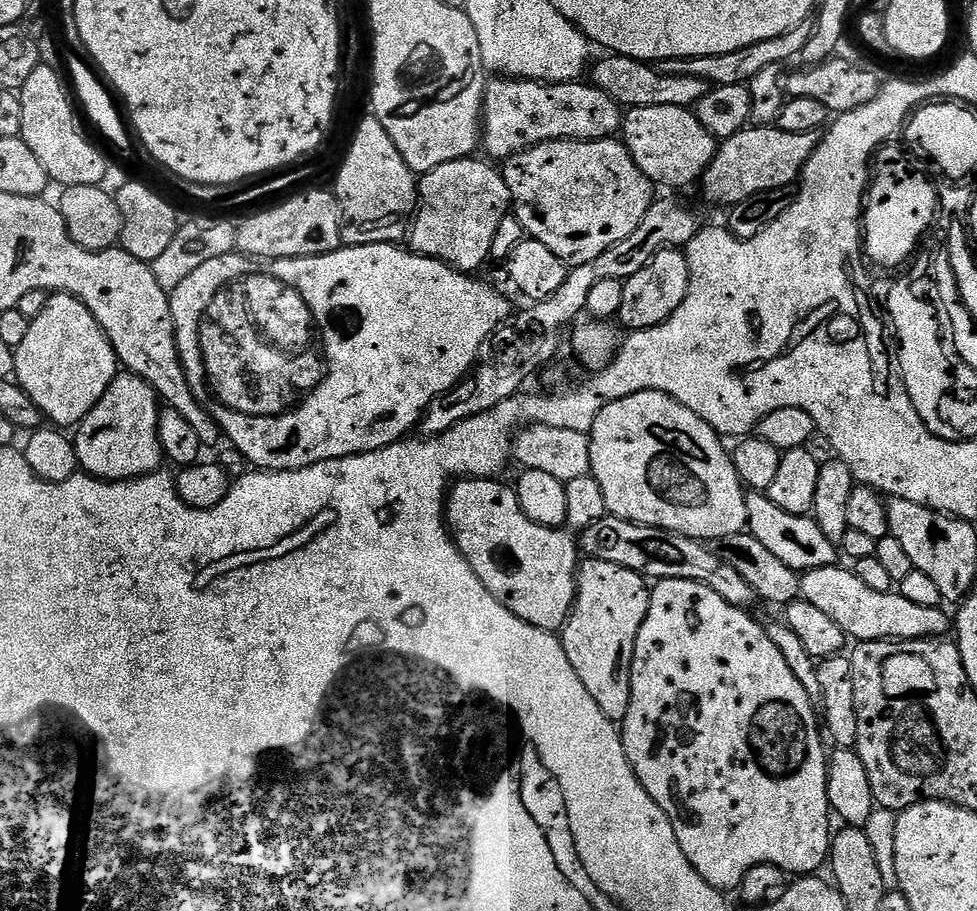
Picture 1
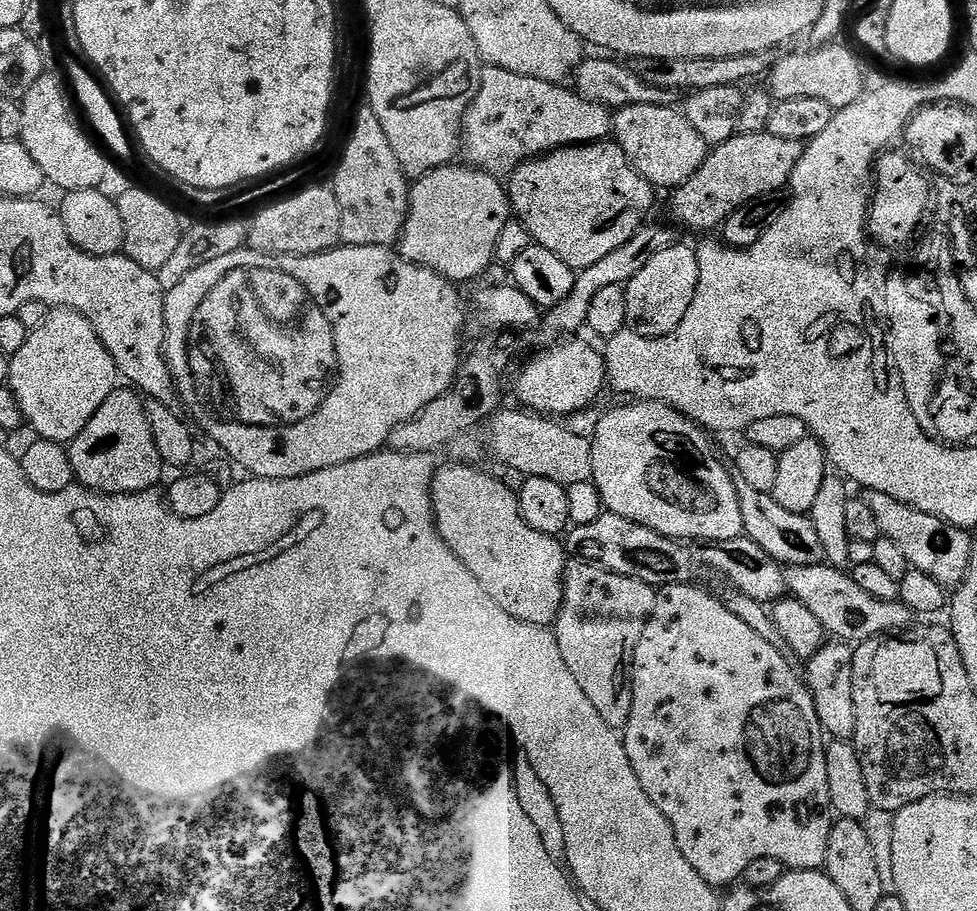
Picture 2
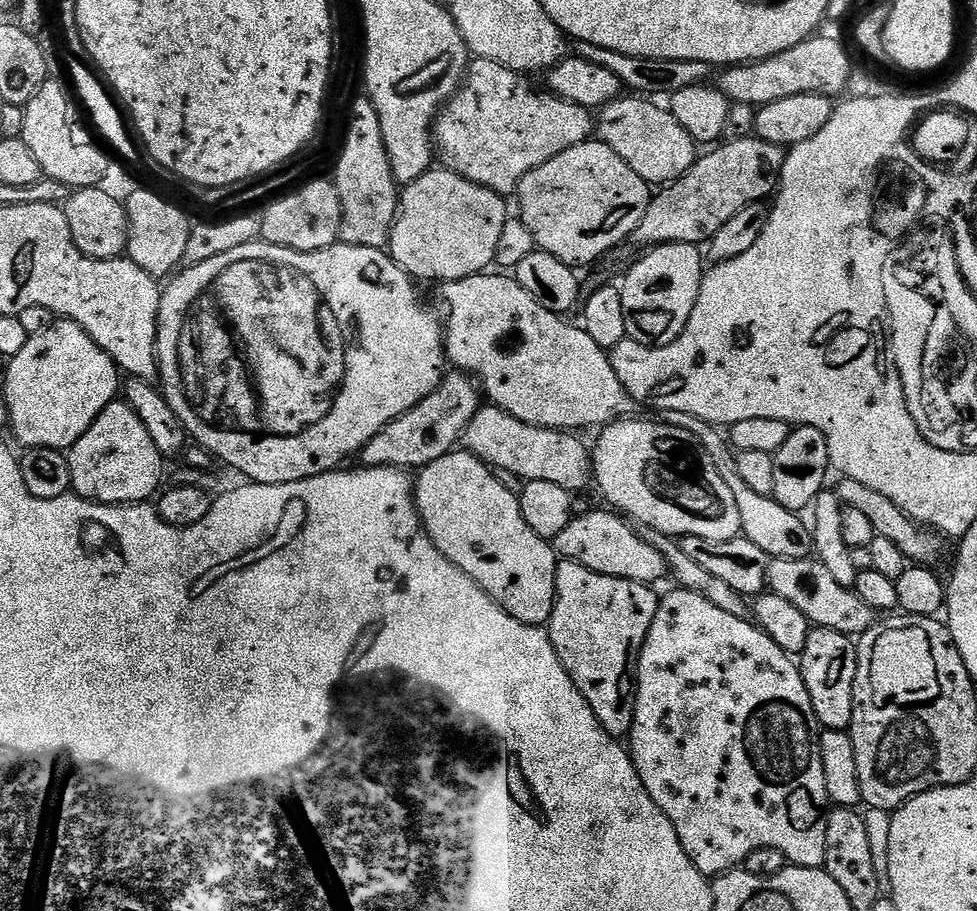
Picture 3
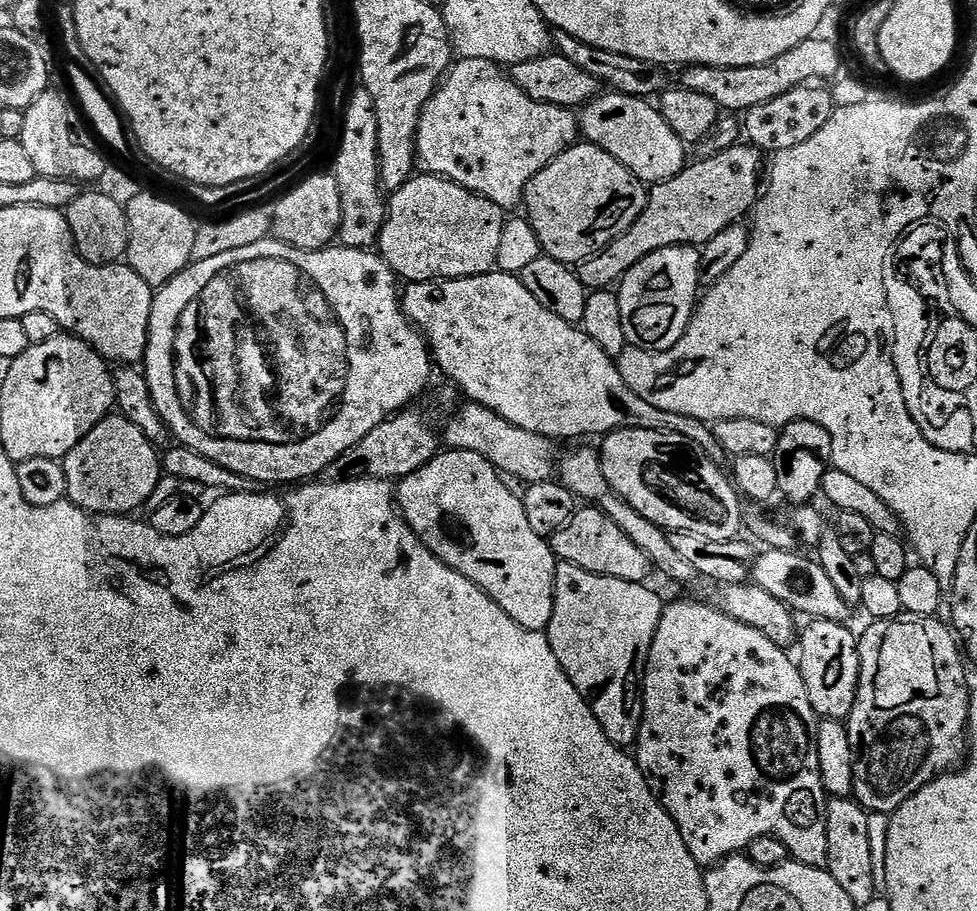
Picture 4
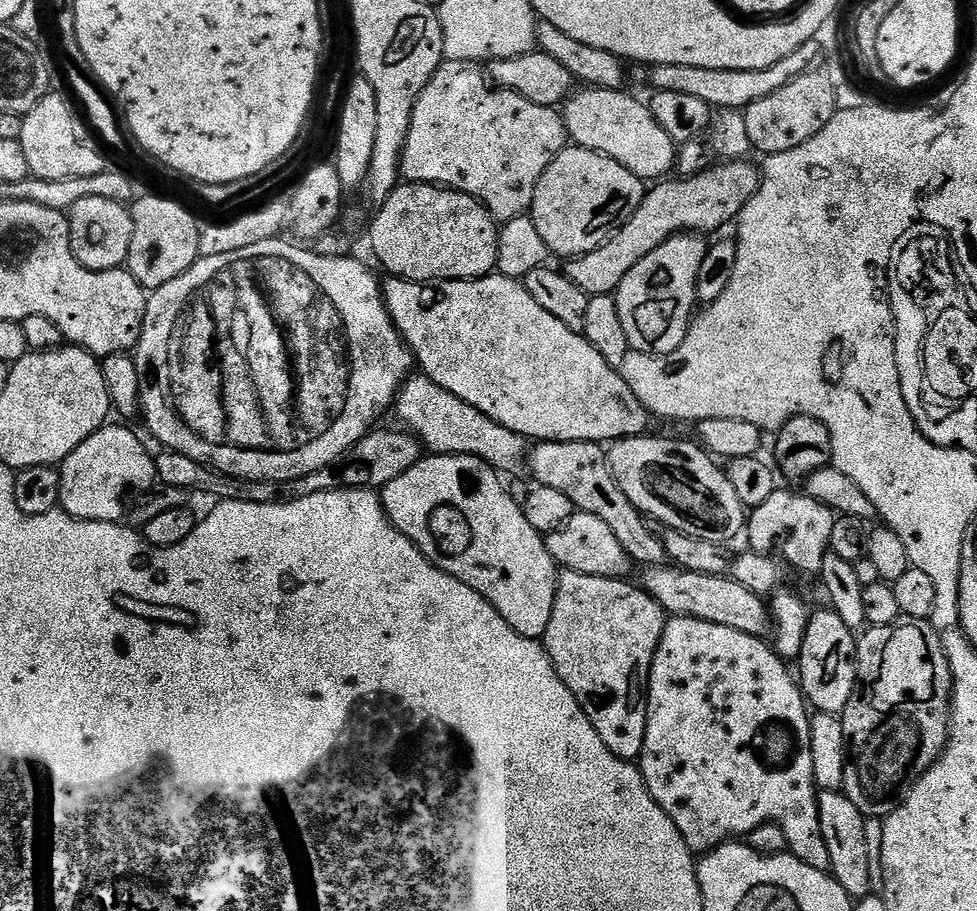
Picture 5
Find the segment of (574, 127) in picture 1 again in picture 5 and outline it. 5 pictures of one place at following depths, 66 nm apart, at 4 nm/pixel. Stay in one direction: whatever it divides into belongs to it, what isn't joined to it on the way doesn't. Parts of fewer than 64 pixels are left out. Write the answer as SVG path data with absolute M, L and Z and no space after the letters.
M445 60L440 65L440 69L430 78L426 90L422 90L422 94L418 94L418 102L412 111L412 121L406 138L404 153L400 156L400 175L409 184L439 184L446 188L453 188L455 192L470 194L487 208L488 213L496 221L503 222L523 216L531 209L534 190L538 186L538 178L542 178L546 166L550 166L550 162L554 158L558 158L560 151L569 147L570 141L568 139L568 131L564 125L563 115L557 109L534 106L534 102L529 102L527 98L522 98L522 94L514 94L513 92L507 92L505 88L493 86L486 79L485 69L483 72L480 68L483 67L474 60Z

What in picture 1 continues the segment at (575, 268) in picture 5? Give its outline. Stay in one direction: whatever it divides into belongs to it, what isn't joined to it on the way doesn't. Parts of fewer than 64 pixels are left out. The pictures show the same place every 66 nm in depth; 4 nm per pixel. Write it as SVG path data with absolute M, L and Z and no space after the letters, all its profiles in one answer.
M749 126L717 147L710 166L702 177L704 196L712 204L731 206L751 196L795 185L810 154L820 144L820 132L786 134L775 126Z

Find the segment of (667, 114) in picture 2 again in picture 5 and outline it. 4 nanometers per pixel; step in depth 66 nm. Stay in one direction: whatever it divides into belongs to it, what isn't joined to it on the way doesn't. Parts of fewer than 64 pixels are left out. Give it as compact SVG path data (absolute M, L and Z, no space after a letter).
M589 87L573 91L562 105L568 139L577 148L594 150L598 154L606 154L606 158L614 158L614 162L626 166L626 170L630 170L630 174L634 174L640 180L645 182L663 181L676 167L678 145L670 138L670 134L666 134L666 130L662 130L662 126L658 126L651 107L645 101L643 104L642 101L635 100L626 93L627 91L624 90L615 92L605 88Z

